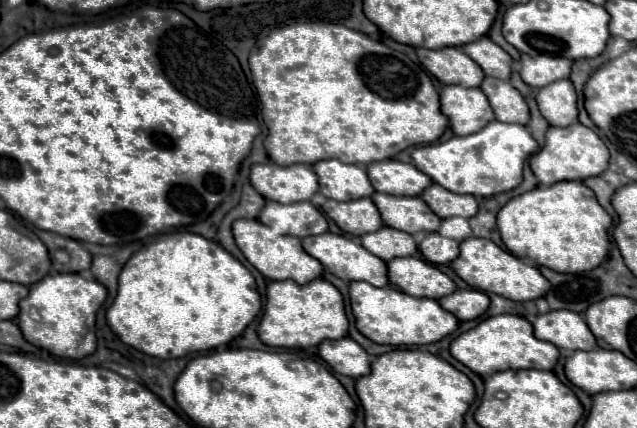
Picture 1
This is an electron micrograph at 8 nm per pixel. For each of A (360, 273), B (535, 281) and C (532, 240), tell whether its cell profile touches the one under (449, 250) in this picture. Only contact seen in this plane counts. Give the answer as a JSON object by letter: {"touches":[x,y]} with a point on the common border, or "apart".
{"A":"apart","B":{"touches":[458,254]},"C":"apart"}

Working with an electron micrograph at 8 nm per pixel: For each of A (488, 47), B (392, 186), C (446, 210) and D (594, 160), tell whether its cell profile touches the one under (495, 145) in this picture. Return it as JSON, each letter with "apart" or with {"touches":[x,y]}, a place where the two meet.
{"A":"apart","B":{"touches":[422,172]},"C":{"touches":[455,192]},"D":{"touches":[532,154]}}

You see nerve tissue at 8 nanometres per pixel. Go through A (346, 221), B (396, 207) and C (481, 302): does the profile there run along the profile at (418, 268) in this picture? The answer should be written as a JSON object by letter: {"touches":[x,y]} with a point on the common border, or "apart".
{"A":"apart","B":"apart","C":{"touches":[447,294]}}

